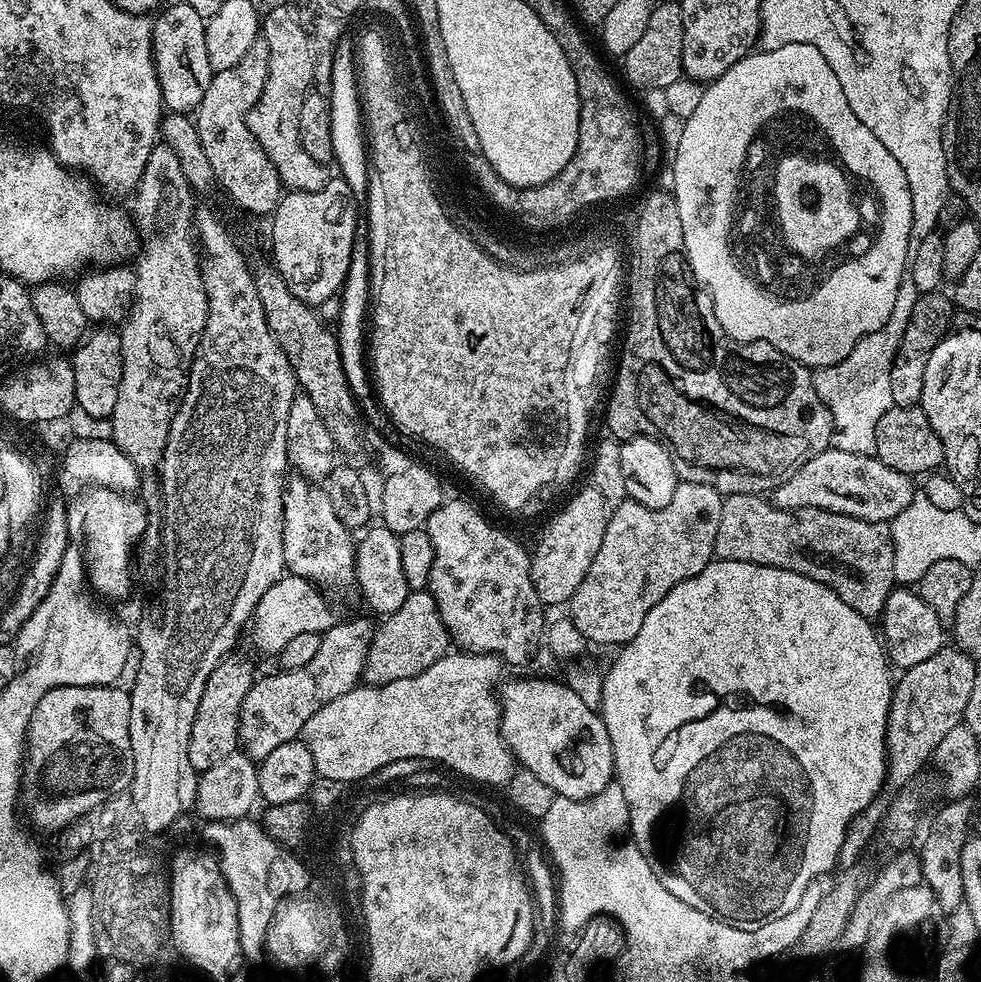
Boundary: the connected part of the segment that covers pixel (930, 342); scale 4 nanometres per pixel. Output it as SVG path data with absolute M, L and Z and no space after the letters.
M929 291L917 295L914 310L910 310L910 318L906 322L906 330L900 339L898 350L890 366L890 394L893 405L911 408L919 405L922 394L922 374L926 374L926 358L930 358L930 350L938 346L938 342L948 331L954 319L954 304L947 295L939 296L939 291Z

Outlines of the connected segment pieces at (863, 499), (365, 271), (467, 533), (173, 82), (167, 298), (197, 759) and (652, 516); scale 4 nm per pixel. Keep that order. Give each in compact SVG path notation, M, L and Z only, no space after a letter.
M829 446L817 456L810 456L803 464L799 464L783 482L772 489L770 499L777 508L821 508L827 512L853 516L856 520L891 522L912 501L912 480L909 473L886 466L875 455L863 456Z
M360 216L360 217L357 217L356 224L355 224L354 246L351 247L350 267L347 271L347 276L344 279L344 284L338 294L338 301L340 300L340 308L338 310L338 326L336 325L336 333L337 333L337 340L339 342L339 354L343 362L343 372L346 374L348 386L352 391L353 397L357 400L357 403L362 406L364 406L364 404L370 404L370 403L374 404L376 400L374 384L370 375L370 370L369 370L368 362L366 359L366 328L364 332L364 322L366 326L366 321L367 321L368 313L370 310L371 297L372 297L371 295L371 252L369 250L369 224L368 224L367 217Z
M445 499L443 504L438 506L438 510L434 510L434 514L430 514L426 531L429 538L433 542L433 566L429 572L427 591L431 592L434 602L438 606L438 614L442 618L442 622L446 626L451 643L457 649L463 650L469 654L487 654L489 656L499 656L501 661L512 664L524 664L532 656L532 651L536 648L536 639L541 639L542 633L546 628L546 619L544 620L545 605L540 603L538 594L534 590L534 582L532 581L532 561L530 559L529 549L523 548L518 541L512 536L507 536L500 528L495 528L474 505L468 500L452 500Z
M187 2L172 4L168 9L166 8L152 21L152 57L158 74L160 97L164 100L165 109L188 114L199 108L214 75L212 56L206 50L206 30L204 29L206 20L198 14L198 10L194 10L194 6L190 6Z
M165 142L157 143L150 150L150 158L146 158L144 173L134 192L134 224L143 240L138 252L140 261L134 264L134 299L123 321L124 329L118 332L124 365L118 402L114 402L110 417L110 440L139 470L155 469L164 456L172 419L188 389L188 371L208 321L208 295L200 277L202 256L194 235L192 208L188 205L193 193L186 180L172 173L180 168L180 156Z
M230 654L210 674L206 682L206 690L202 690L202 702L198 702L198 714L194 714L194 726L190 726L190 766L197 773L210 770L210 766L218 766L222 758L237 751L239 738L239 712L243 699L252 688L252 664L244 656Z
M683 482L677 483L674 498L670 498L670 502L661 508L647 508L627 499L611 509L606 534L602 534L602 546L598 546L598 554L594 554L594 562L590 562L586 578L582 578L582 586L574 590L570 601L570 619L578 634L582 634L589 645L628 644L640 629L644 615L674 586L678 586L678 582L694 578L694 574L698 574L713 559L714 538L718 534L718 518L721 514L721 493L715 492L710 486Z

